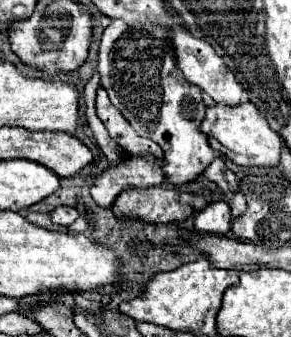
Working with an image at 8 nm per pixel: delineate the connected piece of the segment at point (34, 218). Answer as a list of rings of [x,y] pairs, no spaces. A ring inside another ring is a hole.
[[[27,213],[27,221],[37,227],[45,227],[47,231],[63,231],[63,227],[51,223],[51,217],[47,213]]]

